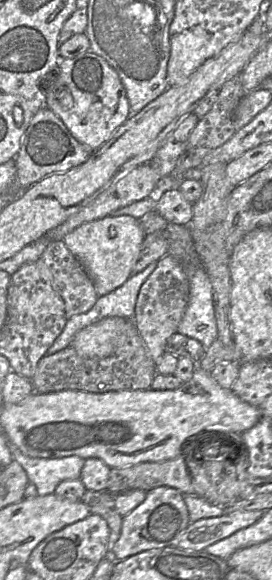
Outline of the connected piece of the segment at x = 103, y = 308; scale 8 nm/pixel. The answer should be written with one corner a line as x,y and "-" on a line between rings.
157,262
150,263
142,271
132,274
120,287
106,295
98,297
90,310
69,318
61,334
47,350
46,355
54,354
66,348
71,344
78,331
103,318
123,317
133,321
140,288
156,266

